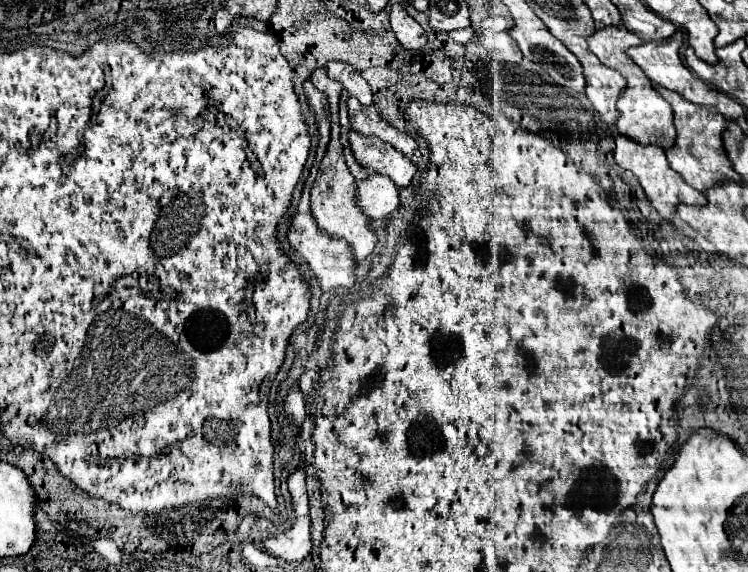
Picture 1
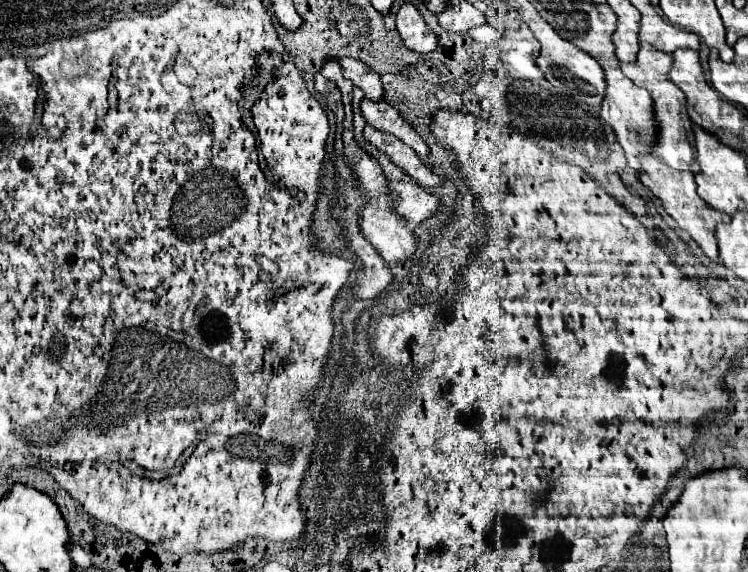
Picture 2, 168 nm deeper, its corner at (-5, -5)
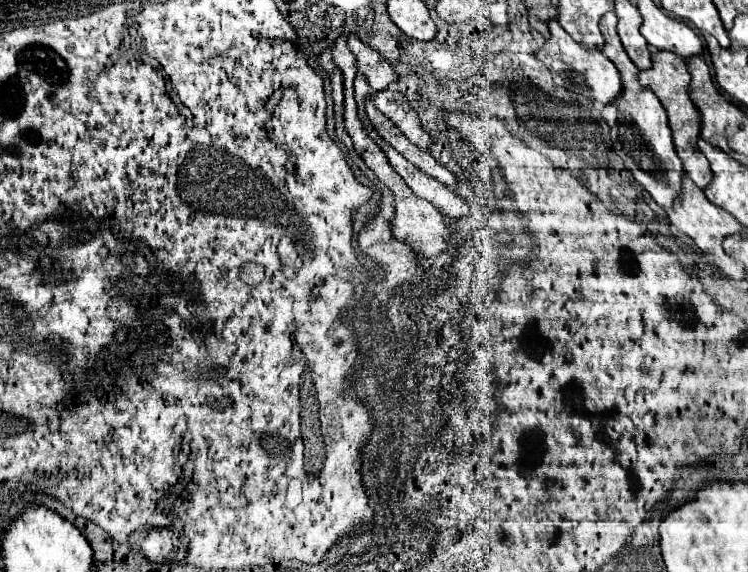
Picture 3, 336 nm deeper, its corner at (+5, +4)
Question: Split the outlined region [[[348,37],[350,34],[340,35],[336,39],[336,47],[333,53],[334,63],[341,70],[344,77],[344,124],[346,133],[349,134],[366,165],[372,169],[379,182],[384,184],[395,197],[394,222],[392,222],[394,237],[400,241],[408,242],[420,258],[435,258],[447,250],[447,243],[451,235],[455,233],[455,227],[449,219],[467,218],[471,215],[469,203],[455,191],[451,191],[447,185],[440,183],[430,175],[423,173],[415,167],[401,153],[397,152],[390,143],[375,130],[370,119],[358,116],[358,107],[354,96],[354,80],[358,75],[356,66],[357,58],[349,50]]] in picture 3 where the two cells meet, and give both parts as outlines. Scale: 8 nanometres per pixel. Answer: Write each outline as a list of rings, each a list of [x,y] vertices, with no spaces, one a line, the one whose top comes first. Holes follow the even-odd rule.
[[[350,34],[340,35],[336,39],[335,50],[332,51],[334,63],[339,67],[344,77],[344,124],[346,133],[351,136],[355,150],[364,159],[366,165],[372,169],[375,176],[379,178],[379,182],[388,187],[394,194],[394,207],[396,210],[394,212],[394,222],[392,222],[394,237],[400,241],[408,242],[408,245],[416,250],[416,254],[421,259],[438,257],[439,254],[447,250],[447,243],[449,243],[451,235],[455,233],[455,227],[451,221],[448,222],[445,219],[445,214],[441,213],[438,207],[413,194],[407,183],[395,172],[381,147],[377,145],[376,141],[373,141],[367,130],[365,130],[364,123],[361,122],[361,118],[358,116],[358,107],[354,96],[354,80],[355,76],[358,75],[357,58],[349,50],[348,37],[350,37]]]
[[[363,117],[361,122],[364,123],[364,128],[373,141],[376,141],[386,154],[395,172],[407,183],[414,195],[438,207],[449,219],[467,218],[467,215],[471,215],[471,207],[464,197],[415,167],[375,130],[370,119]]]

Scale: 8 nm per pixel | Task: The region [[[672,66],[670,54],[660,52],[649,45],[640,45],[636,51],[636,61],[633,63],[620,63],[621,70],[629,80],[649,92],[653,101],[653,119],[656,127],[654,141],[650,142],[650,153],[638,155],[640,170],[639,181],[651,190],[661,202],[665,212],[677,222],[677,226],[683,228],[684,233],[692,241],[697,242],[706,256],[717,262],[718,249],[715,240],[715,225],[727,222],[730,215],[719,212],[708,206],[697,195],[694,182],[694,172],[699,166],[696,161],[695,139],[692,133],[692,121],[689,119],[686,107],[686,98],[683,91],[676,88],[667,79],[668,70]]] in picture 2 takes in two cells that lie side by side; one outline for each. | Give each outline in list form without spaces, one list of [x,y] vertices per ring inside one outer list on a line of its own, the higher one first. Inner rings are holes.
[[[640,45],[636,51],[636,61],[620,63],[621,70],[629,80],[649,92],[653,101],[653,119],[656,127],[654,141],[650,142],[650,155],[659,158],[670,168],[681,171],[696,172],[699,169],[696,161],[695,139],[692,133],[692,121],[689,119],[686,107],[686,98],[683,91],[676,88],[667,79],[668,70],[672,66],[670,54],[660,52],[649,45]]]
[[[650,153],[638,155],[638,161],[640,162],[639,181],[663,202],[665,212],[677,222],[679,229],[683,228],[684,233],[694,243],[697,242],[696,245],[701,247],[702,251],[705,252],[704,254],[712,261],[717,262],[719,259],[714,235],[715,225],[729,221],[731,216],[711,208],[697,195],[694,172],[670,168],[659,158],[652,157]]]

